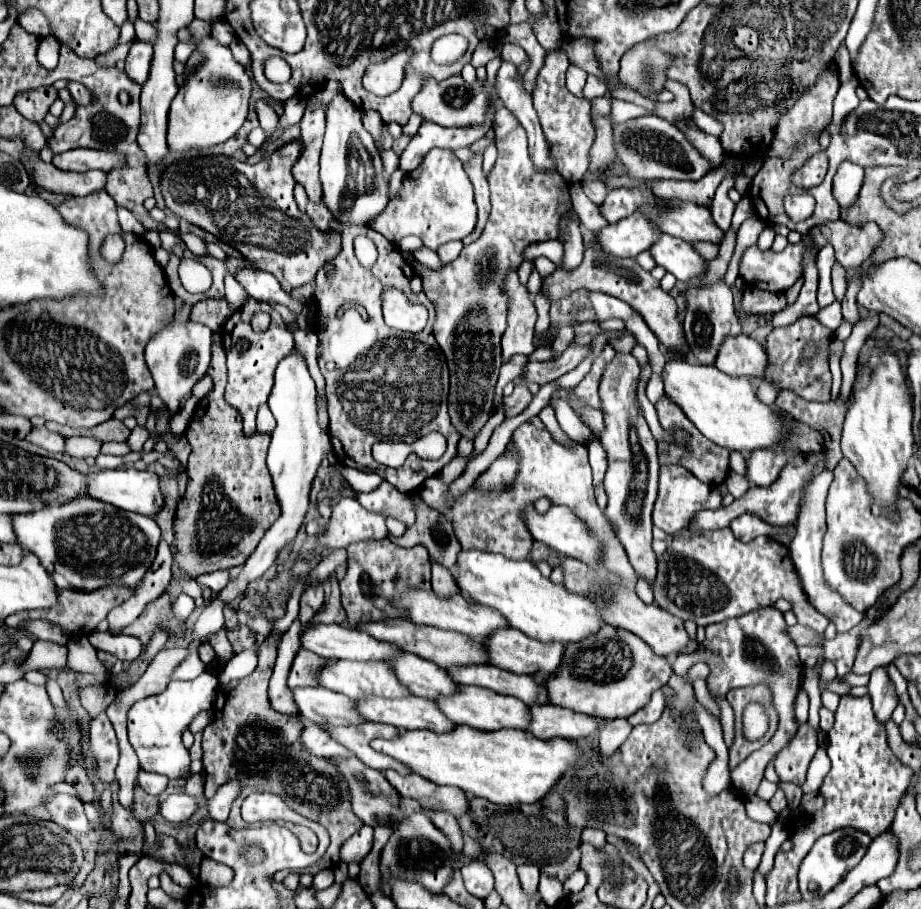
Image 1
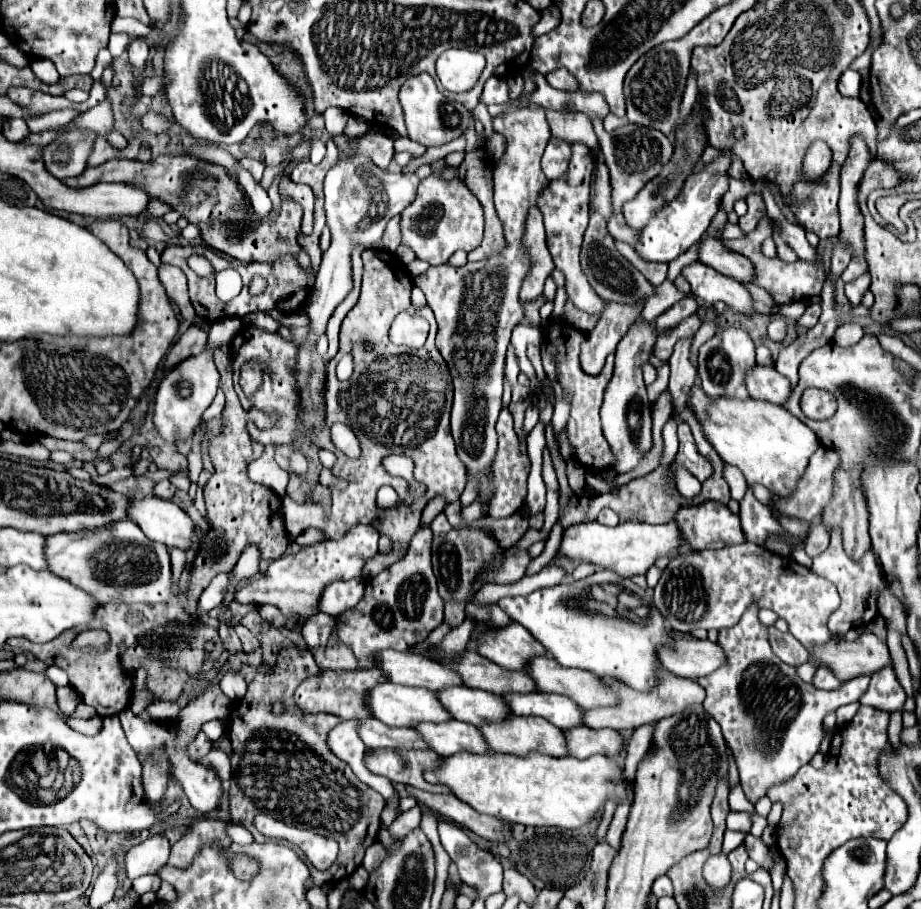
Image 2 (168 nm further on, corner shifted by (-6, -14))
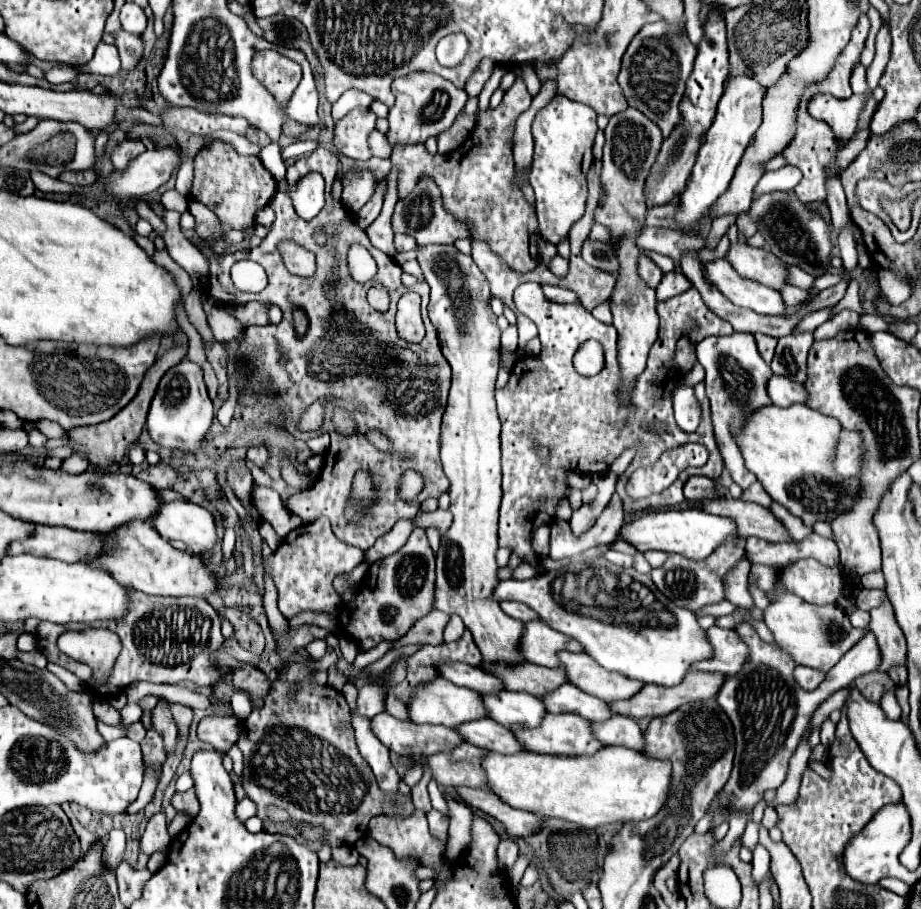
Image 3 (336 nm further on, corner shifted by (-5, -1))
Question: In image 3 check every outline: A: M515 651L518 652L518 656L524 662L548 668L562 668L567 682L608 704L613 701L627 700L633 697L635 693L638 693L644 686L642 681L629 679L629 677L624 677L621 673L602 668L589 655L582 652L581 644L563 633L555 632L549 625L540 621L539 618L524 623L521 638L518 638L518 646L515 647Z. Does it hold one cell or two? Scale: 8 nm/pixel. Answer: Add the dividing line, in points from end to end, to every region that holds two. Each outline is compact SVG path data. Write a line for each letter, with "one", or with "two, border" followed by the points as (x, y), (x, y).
A: two, border (581, 652), (563, 649), (559, 651), (556, 656), (560, 667)

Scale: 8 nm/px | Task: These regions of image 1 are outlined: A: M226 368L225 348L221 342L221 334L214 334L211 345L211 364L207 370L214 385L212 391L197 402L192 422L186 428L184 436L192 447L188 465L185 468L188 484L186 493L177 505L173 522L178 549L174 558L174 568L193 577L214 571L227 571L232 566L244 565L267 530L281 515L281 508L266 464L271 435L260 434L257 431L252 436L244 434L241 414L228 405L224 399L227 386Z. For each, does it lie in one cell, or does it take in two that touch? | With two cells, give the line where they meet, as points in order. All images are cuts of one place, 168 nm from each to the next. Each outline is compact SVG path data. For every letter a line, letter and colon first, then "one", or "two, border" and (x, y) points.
A: one

